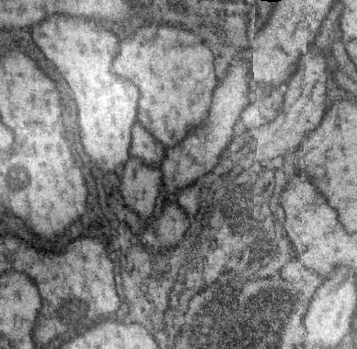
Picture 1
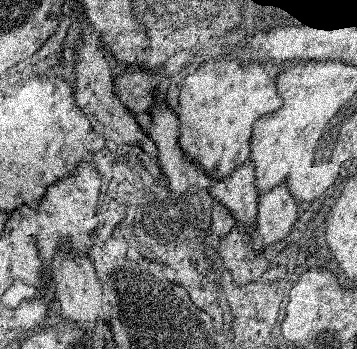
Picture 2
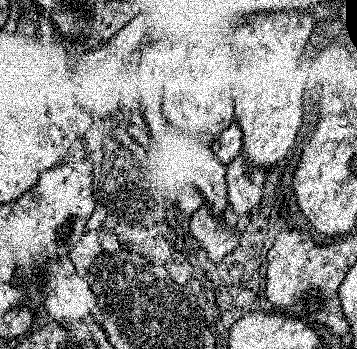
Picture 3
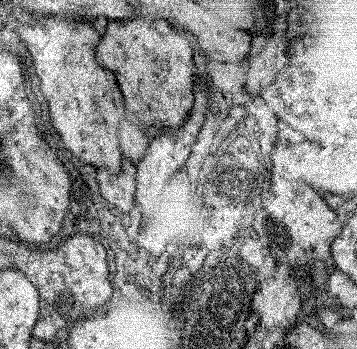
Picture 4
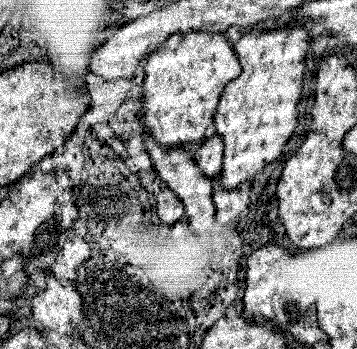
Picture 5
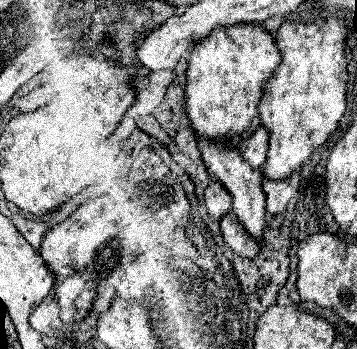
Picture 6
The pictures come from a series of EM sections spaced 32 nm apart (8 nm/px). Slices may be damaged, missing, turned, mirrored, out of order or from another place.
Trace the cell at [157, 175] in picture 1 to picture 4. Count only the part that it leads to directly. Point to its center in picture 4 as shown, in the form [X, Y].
[120, 191]

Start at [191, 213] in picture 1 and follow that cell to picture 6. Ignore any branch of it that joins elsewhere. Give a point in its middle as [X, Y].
[217, 200]

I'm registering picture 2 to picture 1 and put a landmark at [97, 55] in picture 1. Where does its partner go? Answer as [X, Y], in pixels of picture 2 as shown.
[299, 93]

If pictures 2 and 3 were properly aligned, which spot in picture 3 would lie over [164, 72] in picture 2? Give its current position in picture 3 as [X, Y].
[121, 47]

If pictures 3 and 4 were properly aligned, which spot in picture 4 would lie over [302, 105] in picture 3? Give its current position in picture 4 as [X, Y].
[52, 109]

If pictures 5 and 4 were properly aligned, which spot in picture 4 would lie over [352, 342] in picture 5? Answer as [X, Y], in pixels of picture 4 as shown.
[8, 342]

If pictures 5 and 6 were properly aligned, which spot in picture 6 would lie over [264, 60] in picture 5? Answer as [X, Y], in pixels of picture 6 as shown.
[306, 45]

